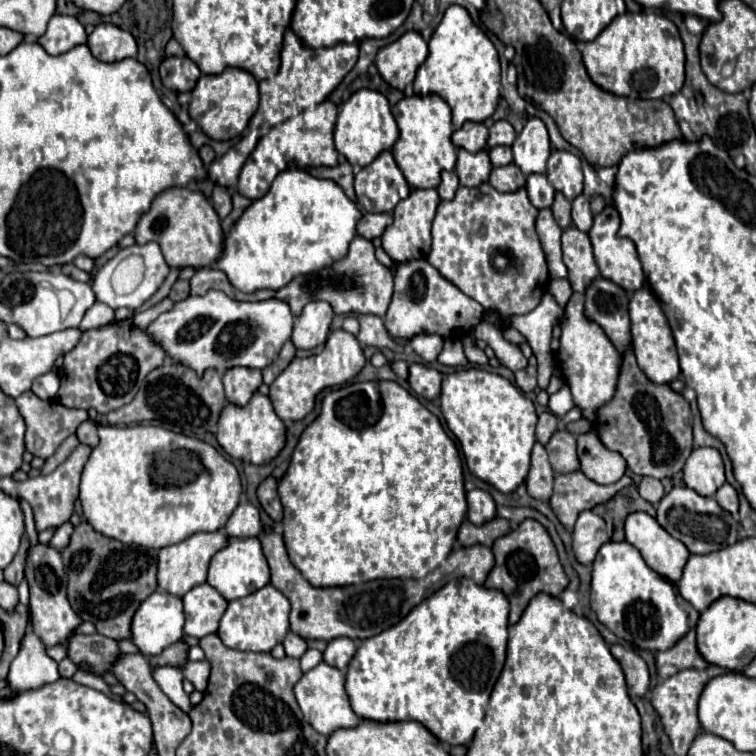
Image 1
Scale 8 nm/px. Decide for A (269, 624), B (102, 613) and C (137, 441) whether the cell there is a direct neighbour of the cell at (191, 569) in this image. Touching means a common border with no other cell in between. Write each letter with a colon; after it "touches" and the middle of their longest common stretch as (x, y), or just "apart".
A: apart
B: touches (156, 569)
C: touches (190, 535)

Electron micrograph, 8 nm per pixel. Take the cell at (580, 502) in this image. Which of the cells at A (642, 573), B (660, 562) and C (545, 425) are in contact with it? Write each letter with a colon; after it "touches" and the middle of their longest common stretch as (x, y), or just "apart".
A: apart
B: apart
C: apart

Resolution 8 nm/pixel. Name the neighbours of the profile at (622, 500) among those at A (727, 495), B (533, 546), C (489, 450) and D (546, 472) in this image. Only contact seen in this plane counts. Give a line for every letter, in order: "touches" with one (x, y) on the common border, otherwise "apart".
A: apart
B: apart
C: apart
D: apart

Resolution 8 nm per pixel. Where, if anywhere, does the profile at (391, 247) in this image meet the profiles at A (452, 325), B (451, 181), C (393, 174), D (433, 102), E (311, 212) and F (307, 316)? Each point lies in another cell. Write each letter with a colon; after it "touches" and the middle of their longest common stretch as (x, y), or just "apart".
A: touches (411, 259)
B: touches (438, 194)
C: touches (397, 203)
D: touches (423, 188)
E: apart
F: apart

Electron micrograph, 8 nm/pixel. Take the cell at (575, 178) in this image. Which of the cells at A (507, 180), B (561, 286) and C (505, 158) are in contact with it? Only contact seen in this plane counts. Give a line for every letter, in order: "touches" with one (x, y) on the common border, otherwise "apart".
A: apart
B: apart
C: apart

